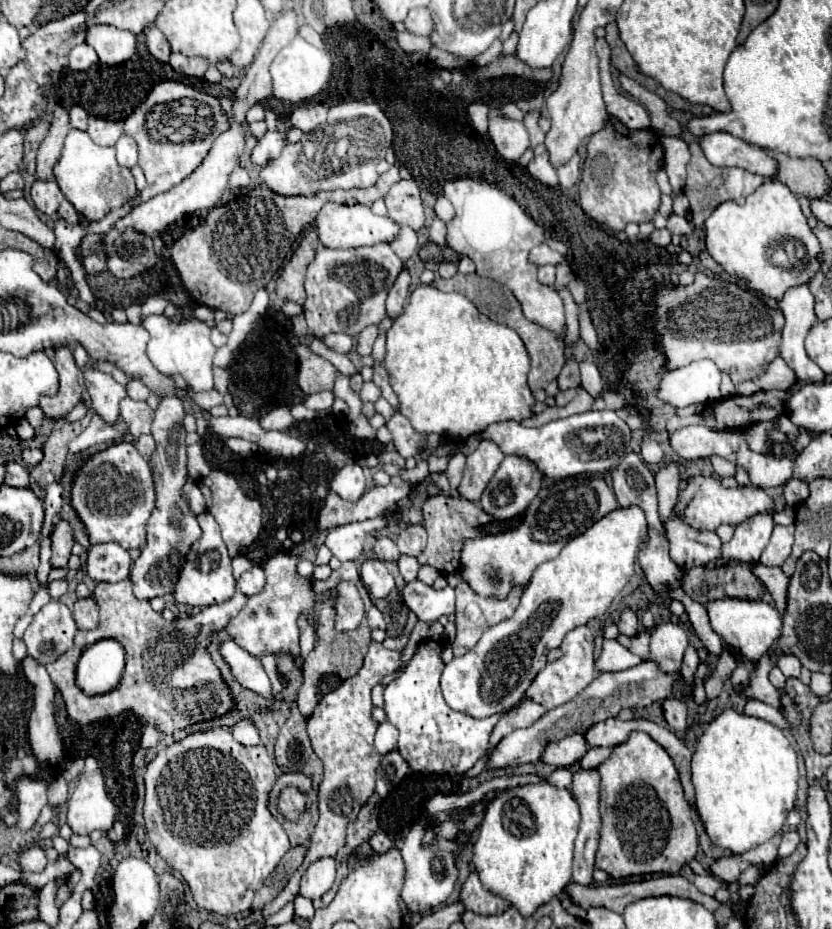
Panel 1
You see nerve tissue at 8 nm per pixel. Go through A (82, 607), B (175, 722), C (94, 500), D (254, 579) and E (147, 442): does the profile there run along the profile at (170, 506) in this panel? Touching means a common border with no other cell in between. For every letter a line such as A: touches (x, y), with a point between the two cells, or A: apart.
A: apart
B: touches (133, 591)
C: touches (154, 505)
D: apart
E: touches (154, 445)

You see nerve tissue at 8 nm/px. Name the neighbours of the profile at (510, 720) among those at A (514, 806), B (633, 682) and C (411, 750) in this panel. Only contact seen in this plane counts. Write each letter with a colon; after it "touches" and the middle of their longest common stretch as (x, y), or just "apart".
A: apart
B: touches (519, 728)
C: touches (493, 728)

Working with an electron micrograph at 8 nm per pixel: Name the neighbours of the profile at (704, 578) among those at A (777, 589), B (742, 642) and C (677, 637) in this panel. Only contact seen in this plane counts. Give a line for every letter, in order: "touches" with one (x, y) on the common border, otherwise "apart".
A: touches (754, 574)
B: touches (733, 596)
C: apart

